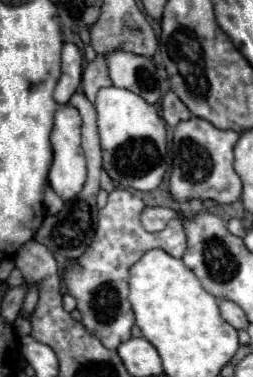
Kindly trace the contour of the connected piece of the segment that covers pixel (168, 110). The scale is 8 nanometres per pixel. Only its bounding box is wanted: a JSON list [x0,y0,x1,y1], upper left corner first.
[161,90,191,126]

